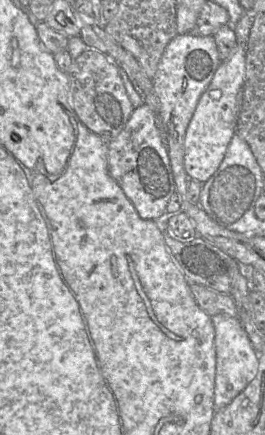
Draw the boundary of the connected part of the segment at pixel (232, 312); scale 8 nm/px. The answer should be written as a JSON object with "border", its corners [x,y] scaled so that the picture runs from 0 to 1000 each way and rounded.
{"border":[[[713,651],[713,660],[747,703],[792,729],[823,722],[898,729],[894,708],[872,678],[740,651]]]}

